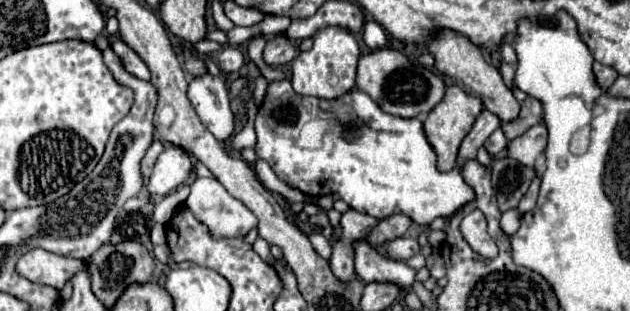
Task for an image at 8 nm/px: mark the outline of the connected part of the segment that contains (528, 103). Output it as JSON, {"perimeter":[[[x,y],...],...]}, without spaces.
{"perimeter":[[[514,89],[514,97],[518,99],[518,103],[520,103],[522,109],[520,109],[518,119],[514,119],[512,123],[504,123],[502,125],[502,129],[504,129],[504,133],[506,133],[508,139],[514,139],[514,137],[522,135],[524,131],[528,131],[530,127],[534,127],[542,119],[542,103],[538,99],[526,95],[520,89]]]}

